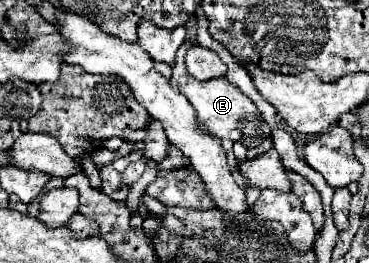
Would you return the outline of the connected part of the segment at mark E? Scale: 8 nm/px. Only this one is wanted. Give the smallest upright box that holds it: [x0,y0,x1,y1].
[169,54,271,148]

